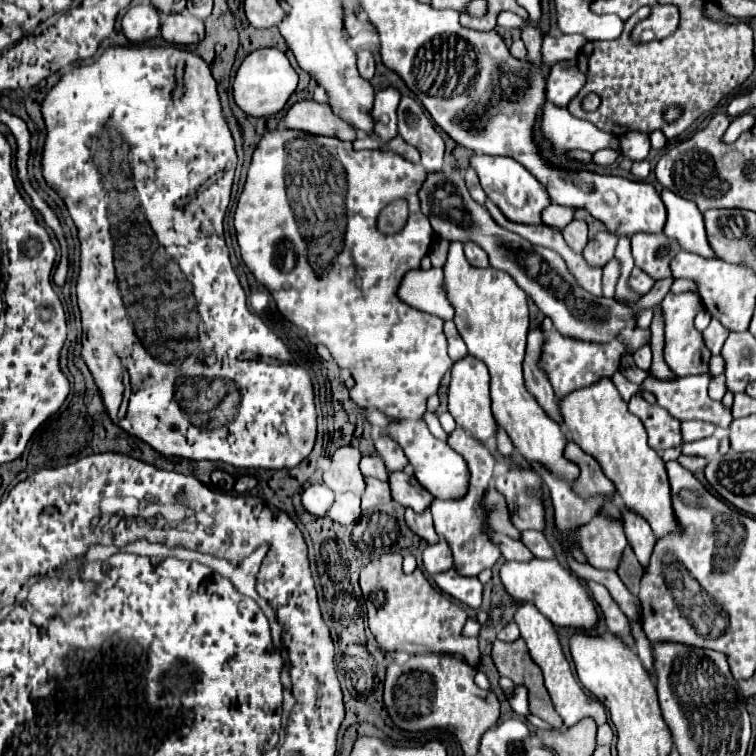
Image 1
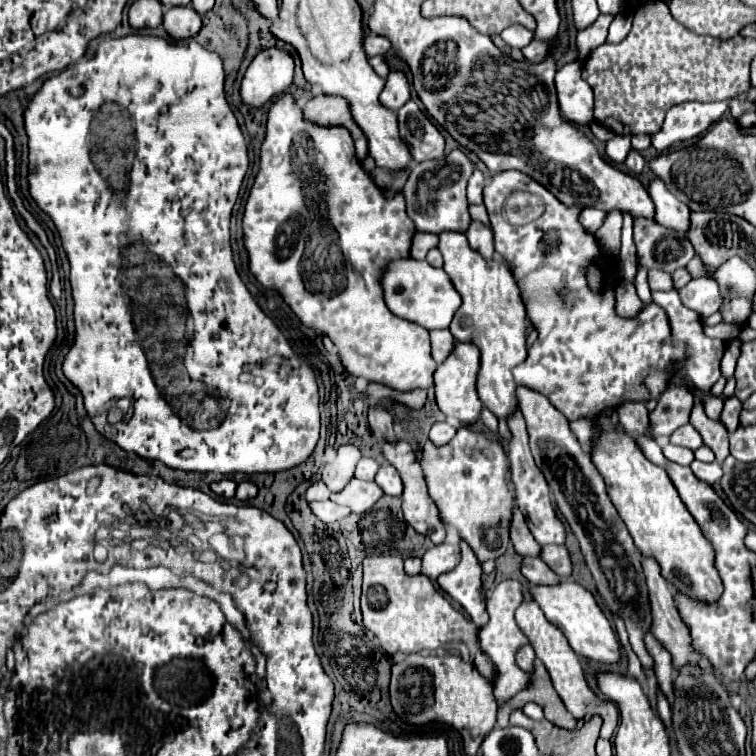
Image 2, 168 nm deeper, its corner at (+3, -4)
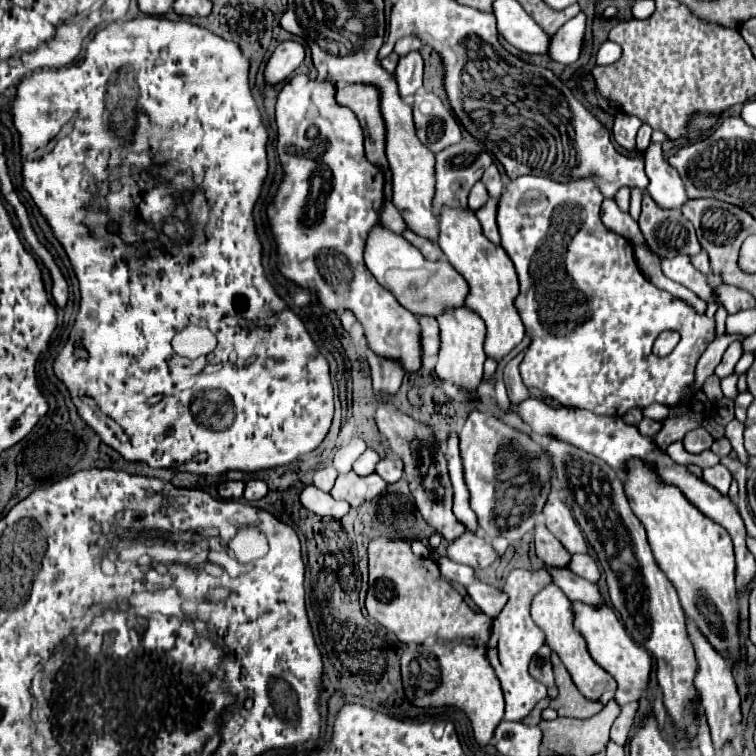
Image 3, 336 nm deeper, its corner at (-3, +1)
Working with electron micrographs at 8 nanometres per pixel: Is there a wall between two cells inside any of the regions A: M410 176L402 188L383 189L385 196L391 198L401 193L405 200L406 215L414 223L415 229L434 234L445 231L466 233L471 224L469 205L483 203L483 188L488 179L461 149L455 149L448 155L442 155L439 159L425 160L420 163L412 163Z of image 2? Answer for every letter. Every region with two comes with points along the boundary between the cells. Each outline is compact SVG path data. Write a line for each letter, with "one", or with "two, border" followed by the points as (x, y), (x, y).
A: two, border (474, 168), (466, 184), (466, 201), (469, 204)

